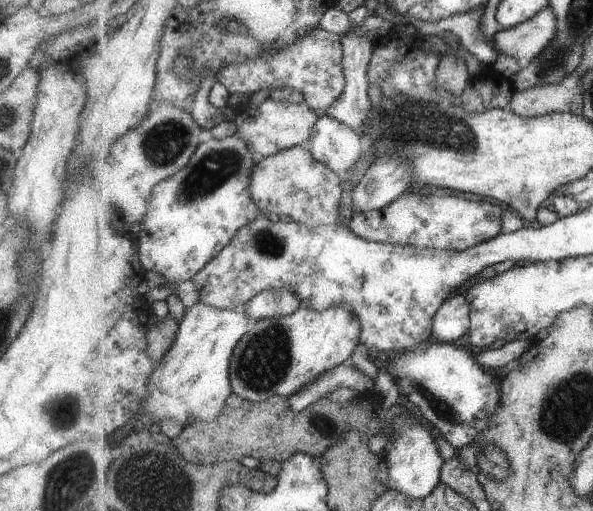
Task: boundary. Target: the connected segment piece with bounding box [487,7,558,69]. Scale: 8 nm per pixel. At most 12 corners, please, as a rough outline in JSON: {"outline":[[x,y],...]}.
{"outline":[[547,7],[511,29],[488,34],[493,52],[522,69],[556,39]]}

